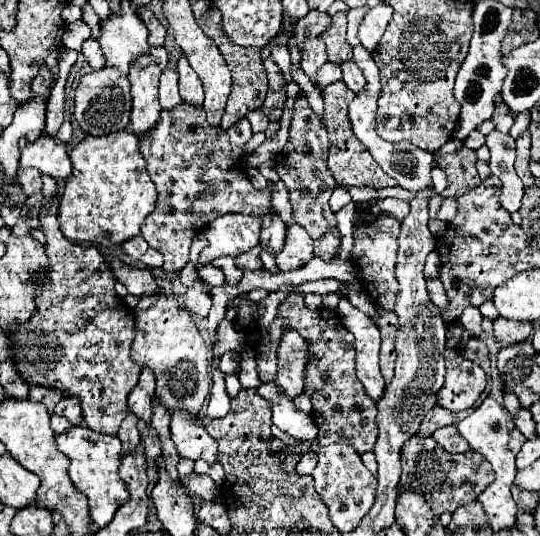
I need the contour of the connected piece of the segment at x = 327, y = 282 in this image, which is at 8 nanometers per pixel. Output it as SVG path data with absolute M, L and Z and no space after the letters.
M322 279L317 281L309 281L305 282L305 284L301 284L301 286L297 286L297 294L308 294L308 293L316 293L321 296L335 293L340 286L340 283L335 279Z

